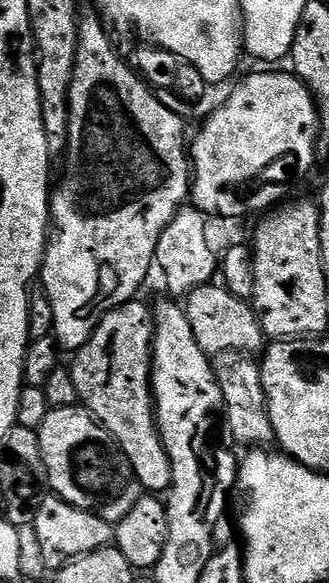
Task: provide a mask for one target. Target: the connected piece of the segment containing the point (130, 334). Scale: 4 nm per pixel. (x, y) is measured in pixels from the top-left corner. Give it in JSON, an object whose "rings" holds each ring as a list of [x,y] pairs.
{"rings":[[[128,301],[115,310],[109,310],[102,317],[92,336],[73,355],[74,366],[69,367],[69,372],[76,384],[79,403],[97,418],[102,427],[114,438],[117,446],[122,449],[122,455],[130,465],[133,481],[138,481],[137,485],[143,491],[158,496],[169,489],[176,468],[164,448],[162,438],[158,435],[158,420],[154,417],[154,396],[150,388],[154,315],[149,305],[146,307],[144,303],[138,301]]]}

